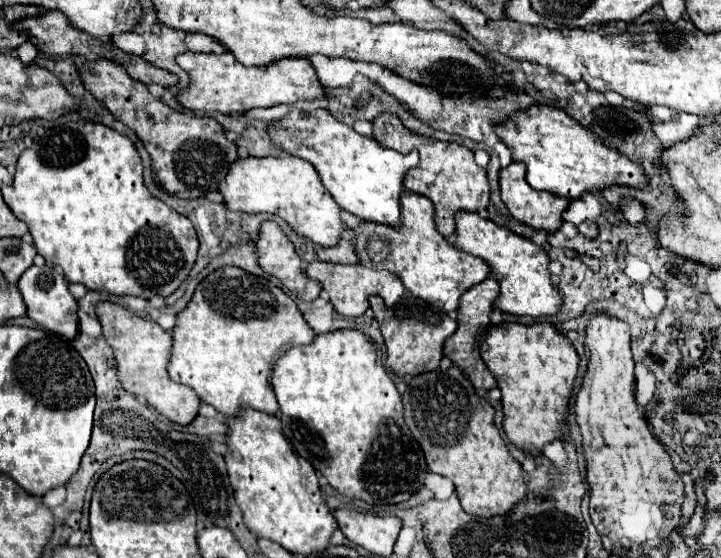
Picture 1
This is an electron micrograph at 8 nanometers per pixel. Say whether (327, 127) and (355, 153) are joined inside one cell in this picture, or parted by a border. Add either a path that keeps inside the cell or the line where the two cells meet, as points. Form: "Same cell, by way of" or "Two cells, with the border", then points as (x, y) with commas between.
Same cell, by way of (331, 143)

